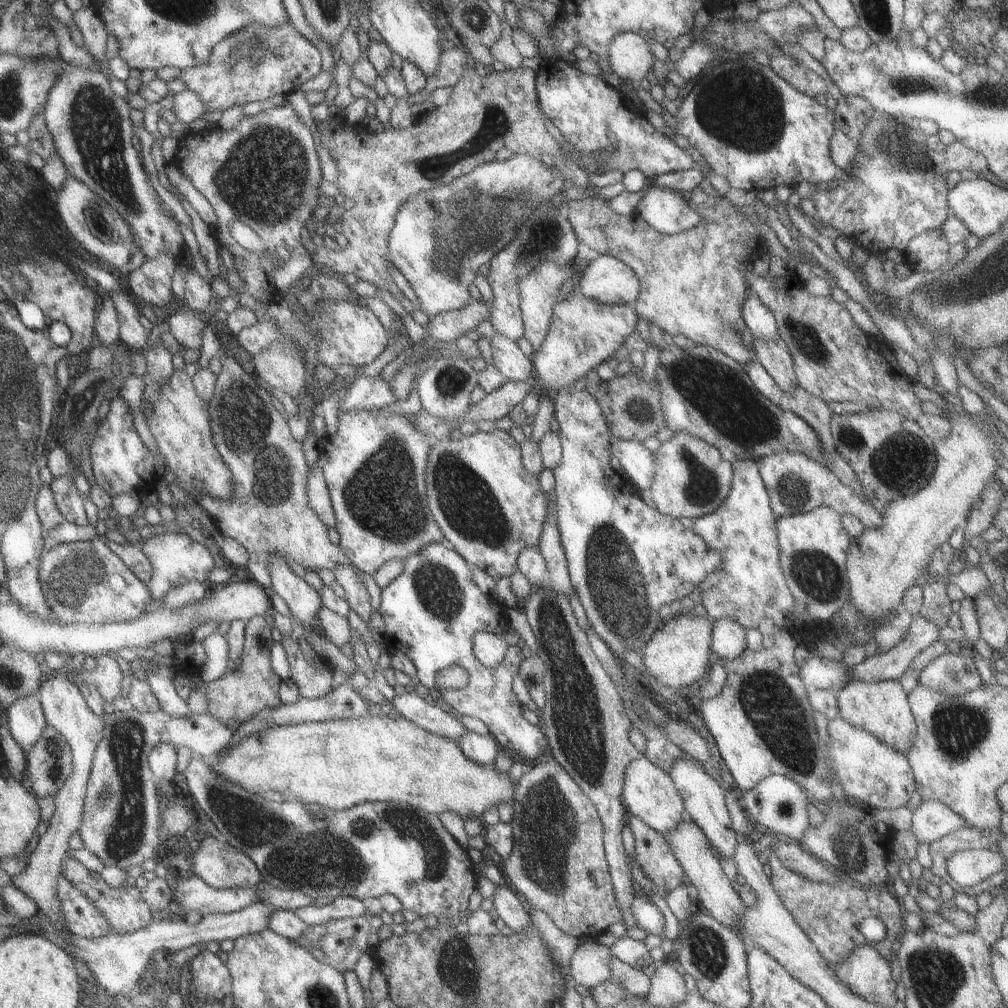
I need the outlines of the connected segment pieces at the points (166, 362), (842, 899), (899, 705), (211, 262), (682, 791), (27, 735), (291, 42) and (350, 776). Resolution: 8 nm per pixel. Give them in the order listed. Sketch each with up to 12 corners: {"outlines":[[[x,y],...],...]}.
{"outlines":[[[162,346],[143,350],[143,403],[157,400],[160,385],[174,371]],[[769,854],[769,882],[827,962],[870,946],[889,964],[905,913],[876,887],[807,880]],[[896,679],[849,681],[837,716],[906,754],[915,723]],[[169,186],[173,197],[181,200],[183,210],[191,218],[199,254],[207,270],[219,274],[216,240],[211,228],[187,203],[177,188]],[[677,758],[668,773],[685,816],[716,855],[731,858],[725,792],[701,762]],[[36,693],[5,710],[11,738],[25,754],[46,725]],[[288,22],[253,23],[179,78],[206,111],[287,95],[320,70]],[[403,717],[273,725],[210,769],[252,795],[475,818],[493,764]]]}

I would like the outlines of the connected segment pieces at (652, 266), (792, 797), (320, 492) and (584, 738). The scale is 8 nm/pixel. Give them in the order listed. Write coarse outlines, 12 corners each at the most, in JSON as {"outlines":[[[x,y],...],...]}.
{"outlines":[[[695,187],[674,235],[598,195],[567,203],[577,240],[635,273],[638,320],[741,366],[739,308],[759,235]],[[777,774],[743,791],[740,807],[759,829],[799,842],[805,788]],[[320,468],[308,469],[306,499],[309,508],[328,528],[334,514]],[[549,577],[519,602],[543,661],[539,726],[589,798],[625,928],[624,770],[642,752]]]}

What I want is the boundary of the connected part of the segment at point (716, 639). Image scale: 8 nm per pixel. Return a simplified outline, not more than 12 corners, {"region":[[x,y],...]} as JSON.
{"region":[[731,618],[713,619],[710,649],[717,660],[746,649],[746,629]]}

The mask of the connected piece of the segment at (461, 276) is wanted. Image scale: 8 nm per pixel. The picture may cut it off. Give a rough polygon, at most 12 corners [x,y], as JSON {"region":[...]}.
{"region":[[512,153],[395,213],[390,262],[432,317],[567,180]]}

